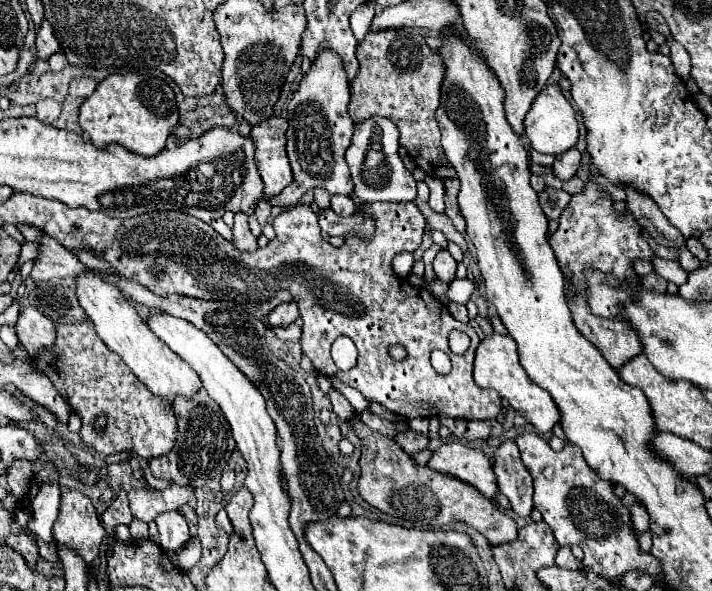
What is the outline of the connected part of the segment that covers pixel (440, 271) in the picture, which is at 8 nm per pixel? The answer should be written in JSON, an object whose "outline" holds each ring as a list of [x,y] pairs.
{"outline":[[[439,251],[433,259],[433,269],[437,273],[439,279],[451,283],[455,279],[455,269],[457,269],[457,261],[451,257],[449,251]]]}

